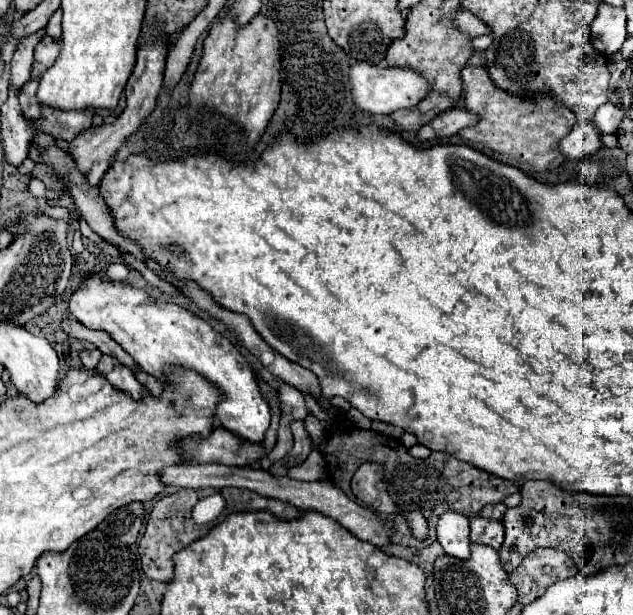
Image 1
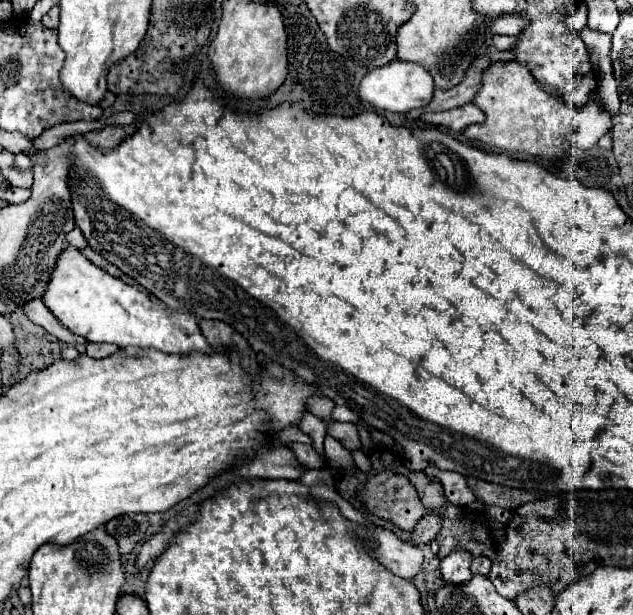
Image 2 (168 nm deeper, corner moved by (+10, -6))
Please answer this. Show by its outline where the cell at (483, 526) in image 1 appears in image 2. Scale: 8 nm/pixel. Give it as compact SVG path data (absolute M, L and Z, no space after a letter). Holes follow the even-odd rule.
M475 558L473 564L471 564L471 572L473 574L489 576L489 570L491 570L491 560L489 558Z

